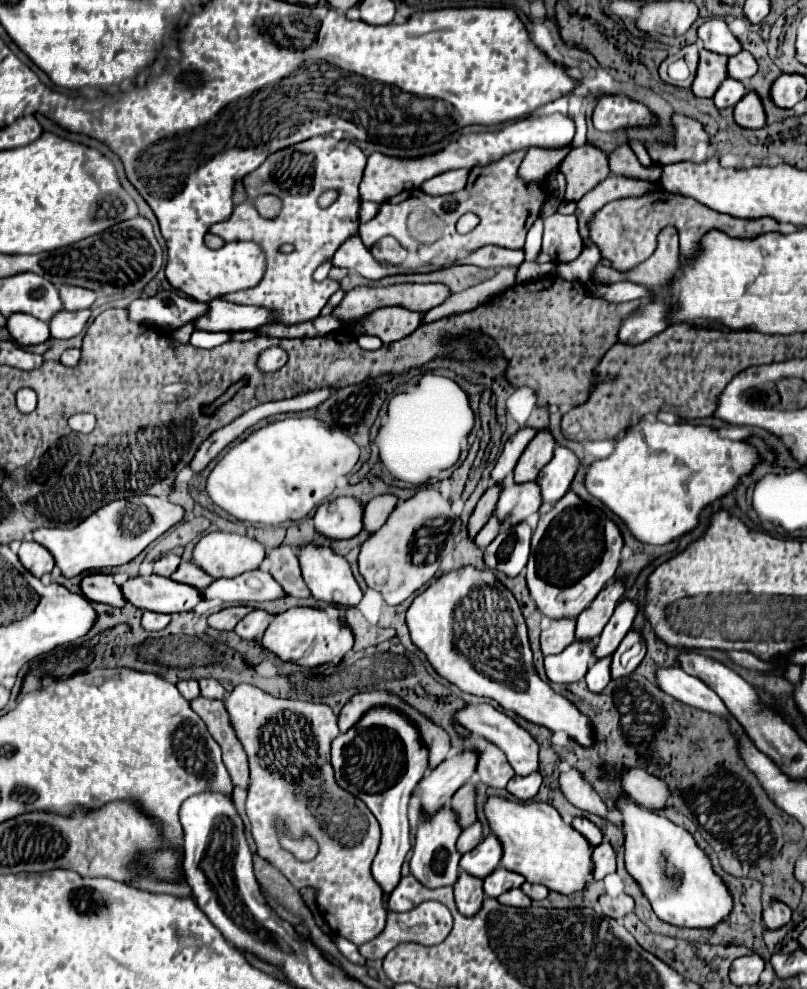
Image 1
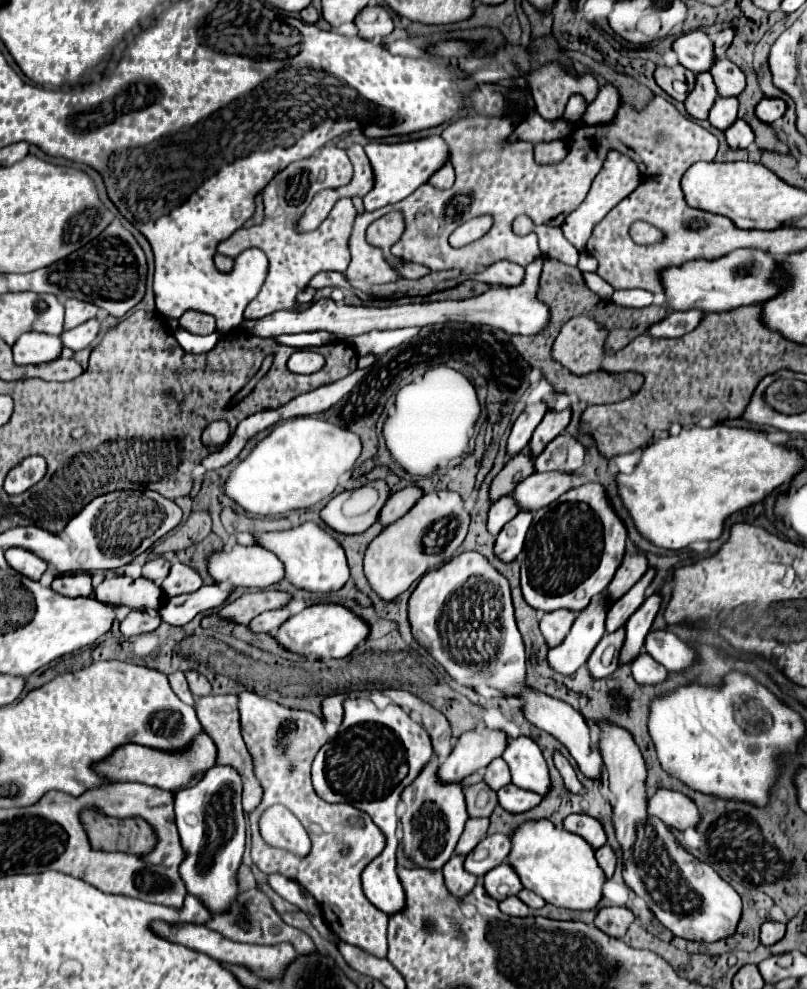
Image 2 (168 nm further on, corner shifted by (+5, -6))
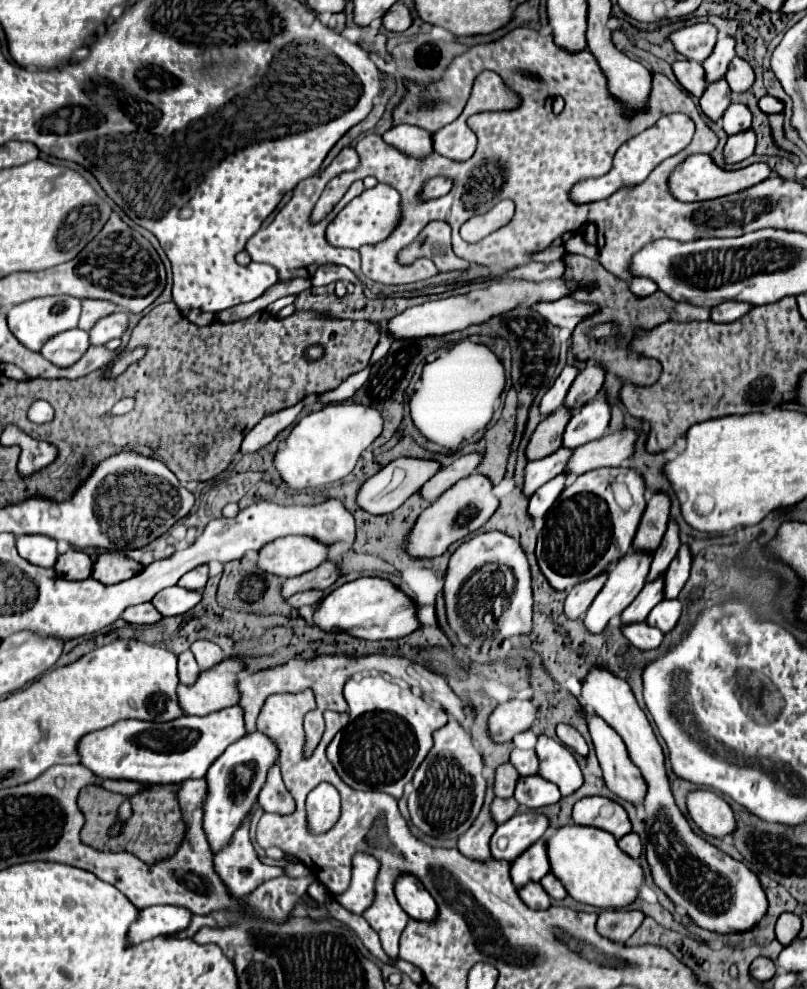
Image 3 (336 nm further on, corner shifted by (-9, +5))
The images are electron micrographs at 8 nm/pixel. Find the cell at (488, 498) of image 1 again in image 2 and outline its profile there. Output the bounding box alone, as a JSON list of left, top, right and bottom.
[490,452,534,502]

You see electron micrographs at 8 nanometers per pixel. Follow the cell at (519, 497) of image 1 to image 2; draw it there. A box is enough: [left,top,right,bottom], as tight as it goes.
[512,472,574,512]

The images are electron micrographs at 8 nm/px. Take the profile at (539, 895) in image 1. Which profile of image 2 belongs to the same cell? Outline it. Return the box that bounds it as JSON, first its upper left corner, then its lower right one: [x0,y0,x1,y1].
[518,890,546,910]

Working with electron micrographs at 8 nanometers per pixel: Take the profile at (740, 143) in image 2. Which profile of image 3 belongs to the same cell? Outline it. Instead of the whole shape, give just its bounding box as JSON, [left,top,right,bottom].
[724,129,756,163]

